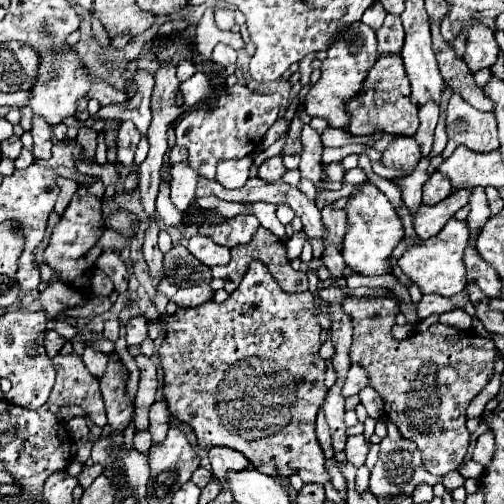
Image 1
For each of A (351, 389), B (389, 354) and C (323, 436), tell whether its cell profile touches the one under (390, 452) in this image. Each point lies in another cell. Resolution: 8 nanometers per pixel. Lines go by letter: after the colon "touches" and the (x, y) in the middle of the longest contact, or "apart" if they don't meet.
A: apart
B: touches (410, 441)
C: apart

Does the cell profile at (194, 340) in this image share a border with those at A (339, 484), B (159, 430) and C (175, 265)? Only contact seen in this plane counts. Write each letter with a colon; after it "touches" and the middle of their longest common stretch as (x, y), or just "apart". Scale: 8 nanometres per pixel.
A: touches (328, 469)
B: touches (167, 409)
C: touches (195, 306)

